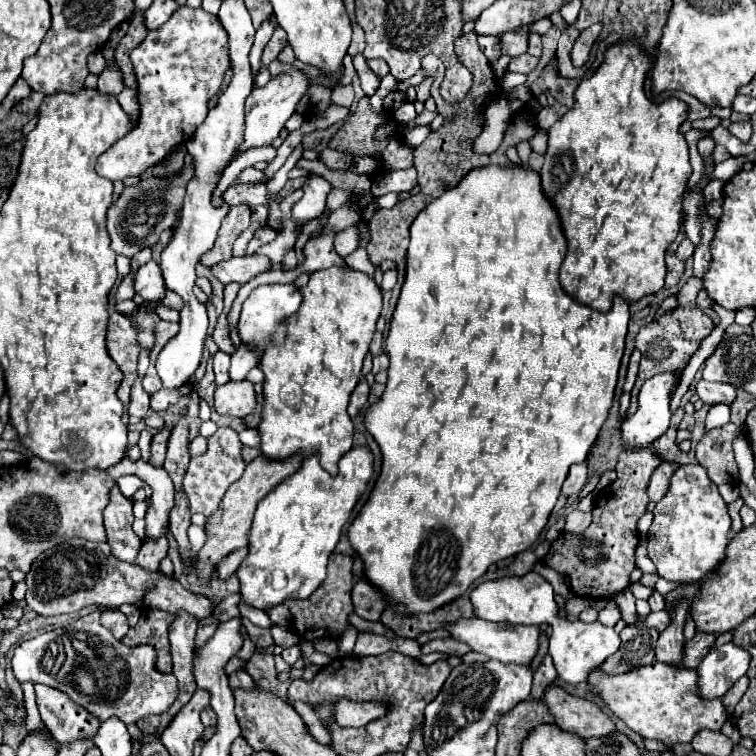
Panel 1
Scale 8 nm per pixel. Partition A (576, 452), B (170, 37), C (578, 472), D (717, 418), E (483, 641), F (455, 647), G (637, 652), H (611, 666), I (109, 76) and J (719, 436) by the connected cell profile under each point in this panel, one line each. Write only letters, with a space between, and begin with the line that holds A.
A
B
C
D
E
F
G H
I
J

